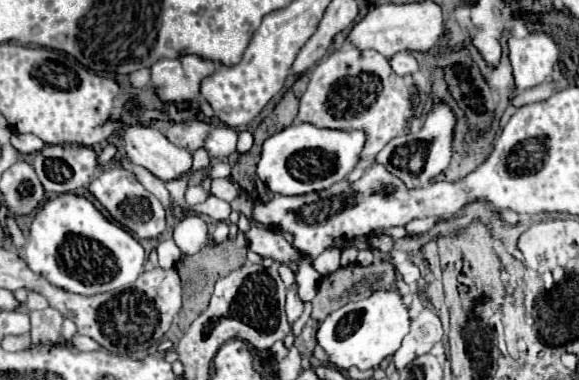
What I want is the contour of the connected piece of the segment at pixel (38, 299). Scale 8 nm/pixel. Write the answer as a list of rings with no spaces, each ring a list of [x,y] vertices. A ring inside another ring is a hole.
[[[30,292],[24,306],[26,306],[26,310],[44,310],[44,308],[48,308],[48,302],[46,302],[46,298],[42,298],[42,294]]]

